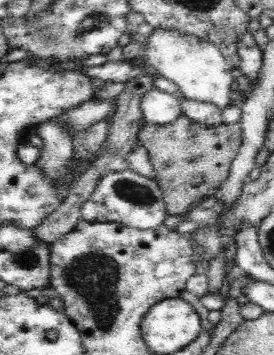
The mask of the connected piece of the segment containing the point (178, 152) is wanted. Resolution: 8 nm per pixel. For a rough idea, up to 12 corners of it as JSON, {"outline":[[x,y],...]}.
{"outline":[[185,115],[141,128],[167,213],[227,180],[240,123]]}

